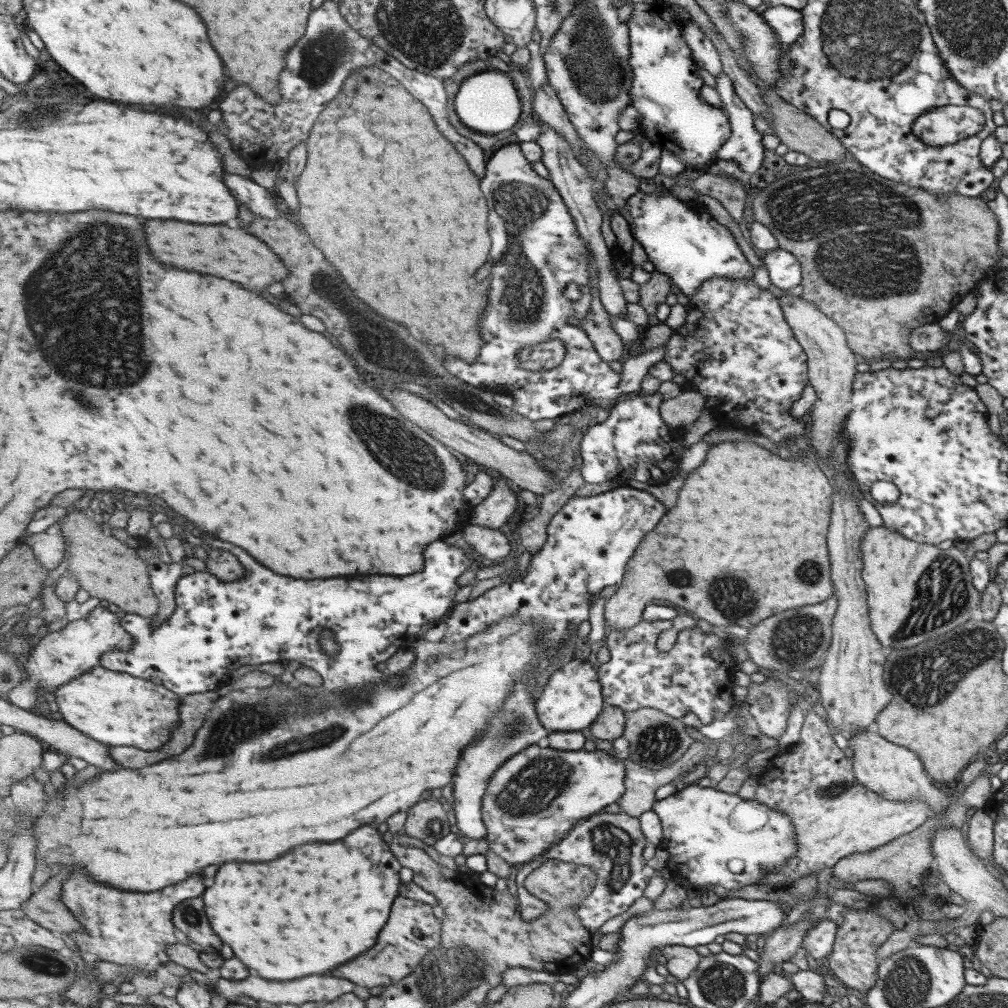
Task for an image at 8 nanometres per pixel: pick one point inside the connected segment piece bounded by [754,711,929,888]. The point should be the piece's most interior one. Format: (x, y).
(812, 782)

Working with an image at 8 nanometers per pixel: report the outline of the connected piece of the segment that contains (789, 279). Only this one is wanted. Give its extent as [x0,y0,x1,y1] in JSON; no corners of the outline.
[760,248,801,291]

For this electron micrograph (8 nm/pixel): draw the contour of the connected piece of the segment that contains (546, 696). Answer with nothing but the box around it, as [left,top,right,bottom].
[536,659,606,733]

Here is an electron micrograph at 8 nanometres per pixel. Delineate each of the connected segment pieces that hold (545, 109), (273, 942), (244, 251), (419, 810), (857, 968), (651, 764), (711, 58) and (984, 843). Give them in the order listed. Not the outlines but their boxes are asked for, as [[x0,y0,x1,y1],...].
[[532,81,582,156],[207,826,403,980],[145,220,289,290],[404,799,451,847],[826,909,896,992],[624,708,694,770],[684,18,722,78],[967,810,992,861]]

